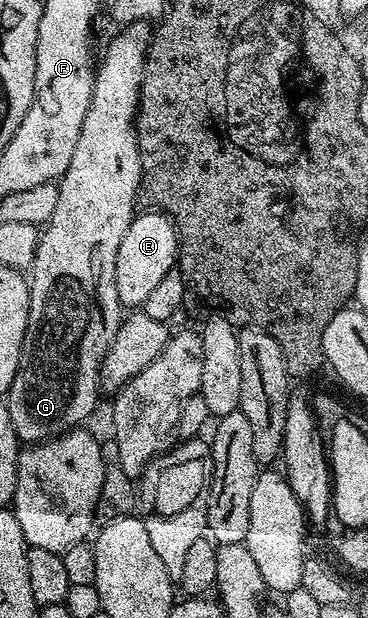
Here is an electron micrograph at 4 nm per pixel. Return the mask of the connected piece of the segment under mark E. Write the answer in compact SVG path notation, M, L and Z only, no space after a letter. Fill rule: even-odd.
M159 210L154 211L140 211L132 219L129 230L125 230L125 238L121 238L121 250L117 250L117 294L119 301L131 310L142 306L145 298L149 298L149 293L161 282L161 278L165 278L165 274L169 274L169 270L177 264L179 233L170 216Z

